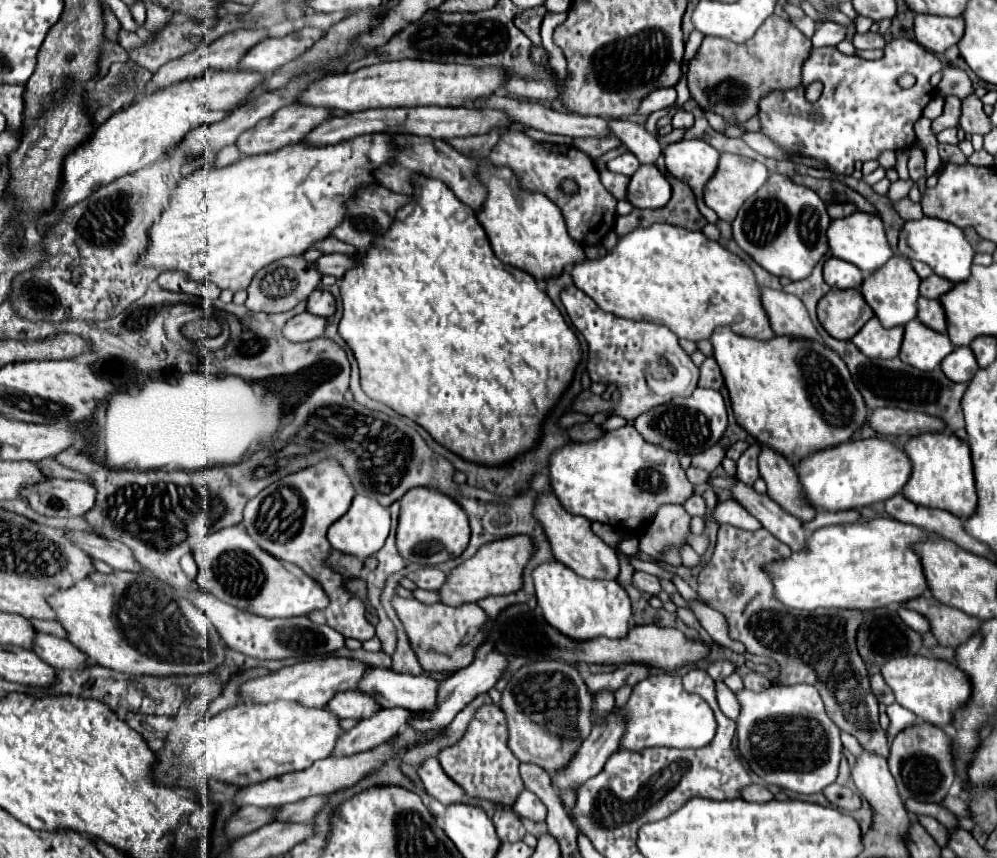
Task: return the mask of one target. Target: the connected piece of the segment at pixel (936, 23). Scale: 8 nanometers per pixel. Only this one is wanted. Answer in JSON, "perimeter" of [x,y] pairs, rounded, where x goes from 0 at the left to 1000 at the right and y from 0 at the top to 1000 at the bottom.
{"perimeter":[[[920,17],[918,20],[918,43],[920,48],[936,59],[946,62],[954,52],[960,52],[966,43],[968,24],[966,20],[940,20],[940,17]]]}

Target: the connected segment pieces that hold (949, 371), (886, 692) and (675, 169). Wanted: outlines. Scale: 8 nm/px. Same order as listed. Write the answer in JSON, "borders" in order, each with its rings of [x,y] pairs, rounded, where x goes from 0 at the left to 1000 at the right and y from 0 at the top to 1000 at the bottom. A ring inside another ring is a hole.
{"borders":[[[[960,404],[956,411],[952,411],[952,416],[948,416],[948,421],[944,423],[944,430],[958,446],[972,444],[982,432],[976,409],[972,404]]],[[[882,784],[880,787],[874,787],[872,789],[872,796],[874,796],[874,803],[876,803],[876,808],[878,808],[878,812],[880,812],[880,817],[884,822],[894,822],[898,817],[894,803],[888,798],[888,794],[886,794],[886,789]]],[[[679,164],[665,174],[669,199],[687,211],[697,230],[703,248],[709,253],[711,260],[719,260],[719,251],[705,237],[705,218],[717,204],[723,178],[709,169],[707,164]]]]}

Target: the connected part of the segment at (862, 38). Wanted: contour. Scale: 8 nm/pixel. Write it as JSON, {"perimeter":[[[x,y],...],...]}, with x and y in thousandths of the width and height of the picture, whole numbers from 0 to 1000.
{"perimeter":[[[874,36],[868,41],[858,38],[854,48],[856,48],[858,57],[886,57],[888,55],[888,43],[882,38],[874,38]]]}

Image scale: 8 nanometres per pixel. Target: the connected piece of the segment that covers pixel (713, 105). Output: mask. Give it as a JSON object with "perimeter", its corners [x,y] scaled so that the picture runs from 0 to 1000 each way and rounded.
{"perimeter":[[[773,17],[747,50],[707,43],[697,69],[691,71],[689,99],[703,127],[723,134],[729,143],[745,143],[759,132],[761,115],[777,104],[793,104],[803,94],[803,73],[811,66],[813,48],[789,22]]]}

